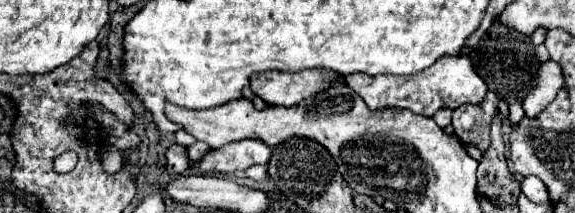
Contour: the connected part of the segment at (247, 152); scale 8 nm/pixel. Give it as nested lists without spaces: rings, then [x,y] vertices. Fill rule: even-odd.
[[[241,140],[241,142],[231,142],[219,150],[213,150],[213,152],[207,152],[199,162],[193,164],[191,172],[195,172],[195,168],[199,172],[223,172],[223,174],[233,174],[235,170],[245,170],[253,164],[267,164],[269,162],[269,156],[271,156],[271,148],[261,142],[261,140]]]

